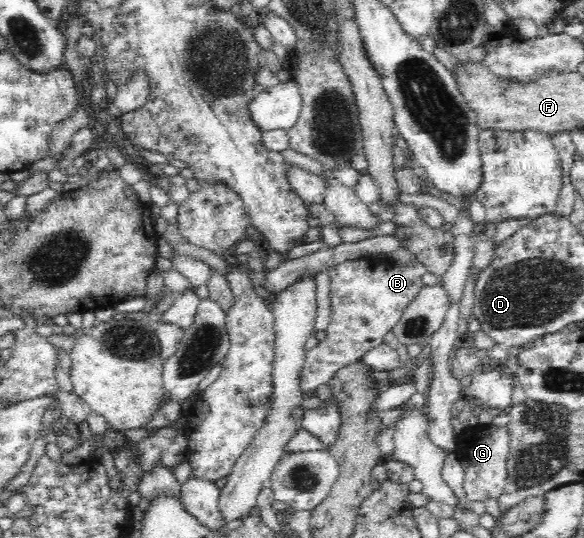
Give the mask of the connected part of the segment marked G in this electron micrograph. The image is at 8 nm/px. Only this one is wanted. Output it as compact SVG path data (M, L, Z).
M491 424L469 427L456 438L456 441L455 453L465 471L463 490L467 501L484 504L485 501L501 497L508 479L508 462L511 456L511 435L508 427L495 427Z

